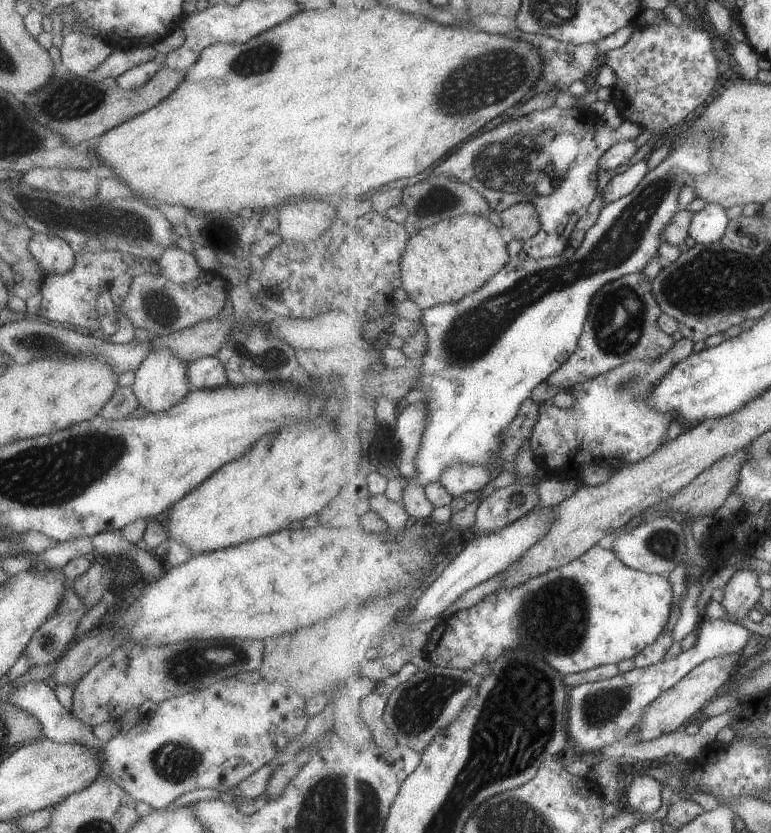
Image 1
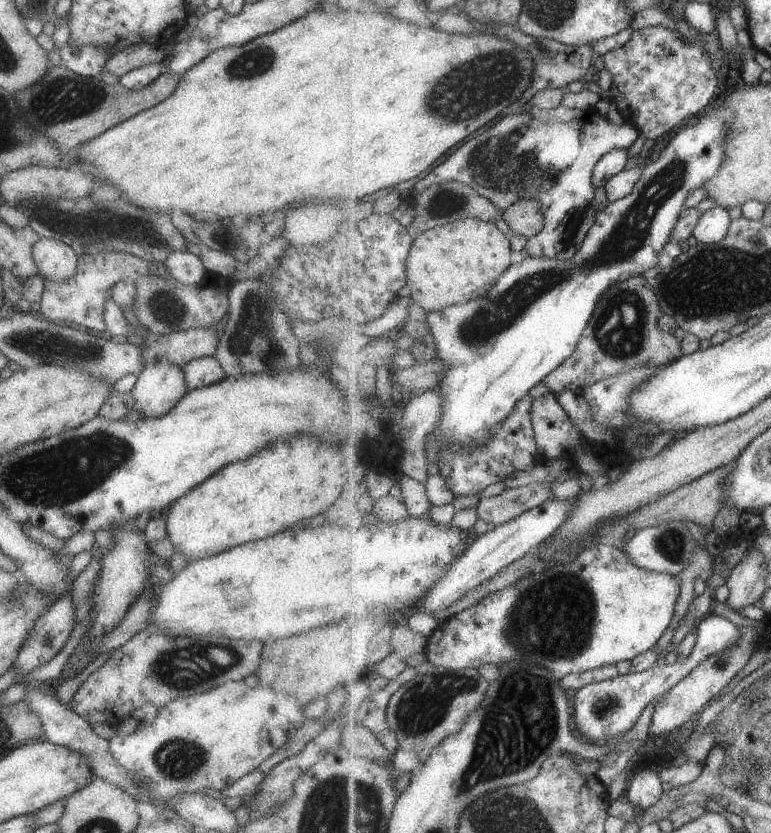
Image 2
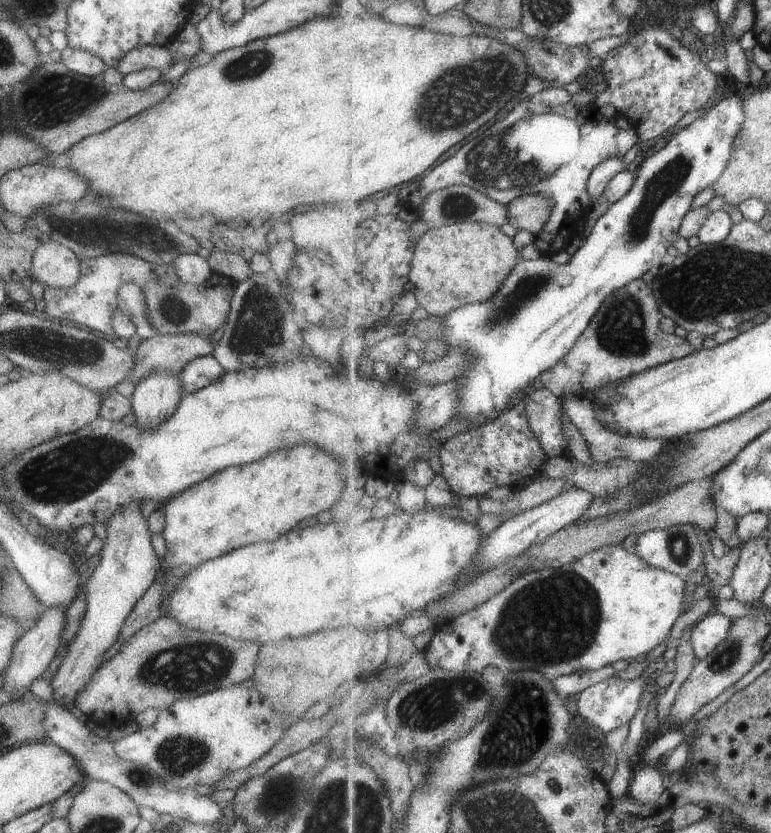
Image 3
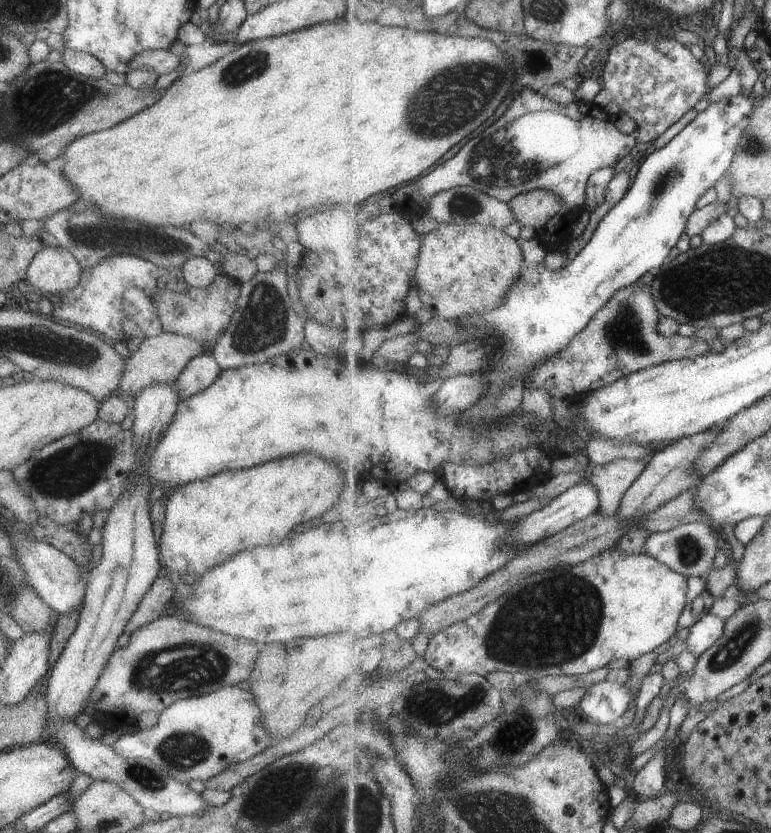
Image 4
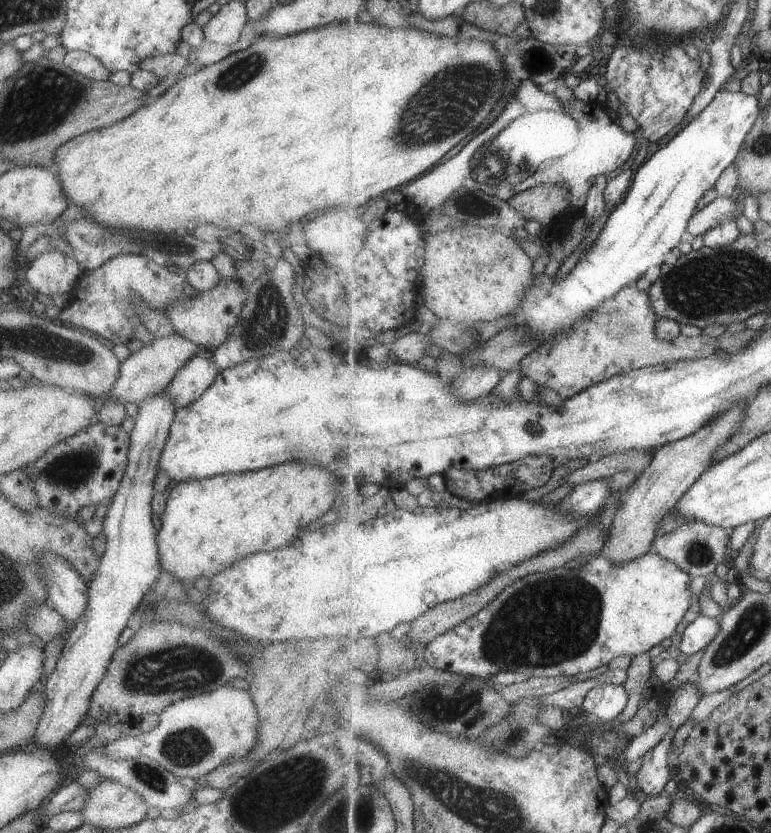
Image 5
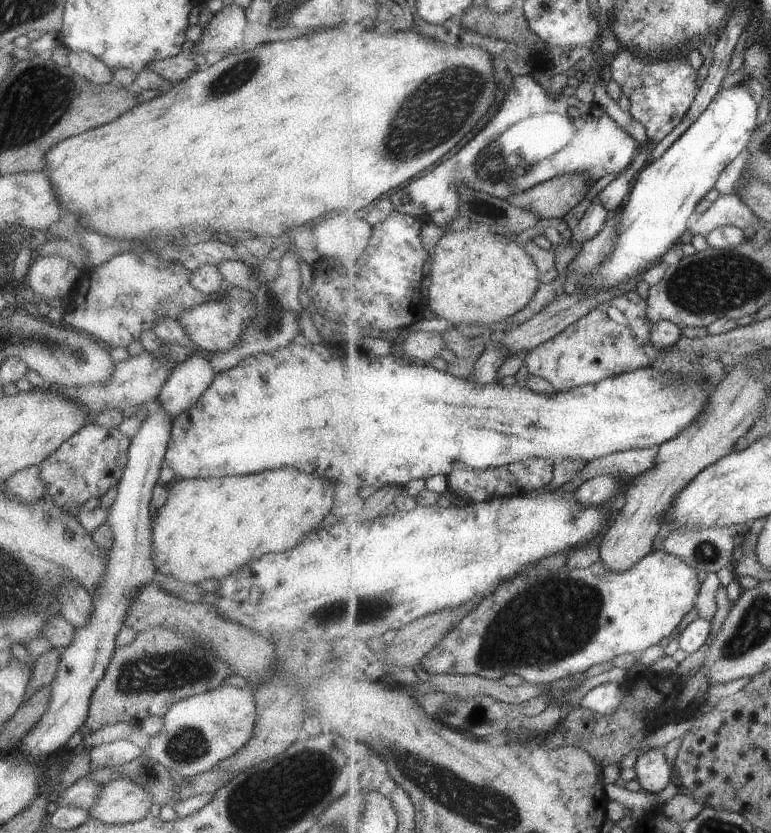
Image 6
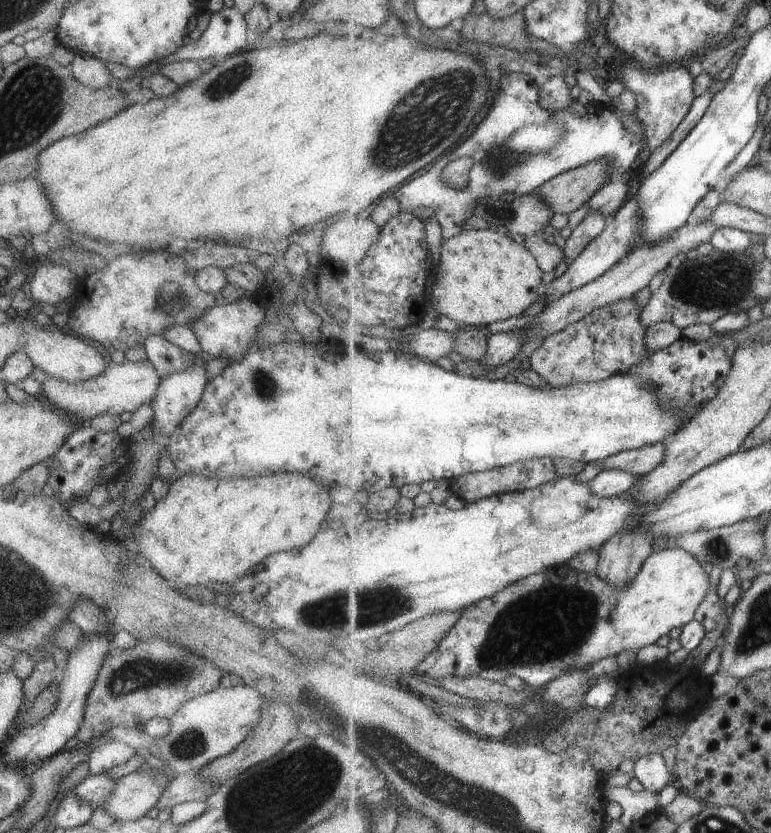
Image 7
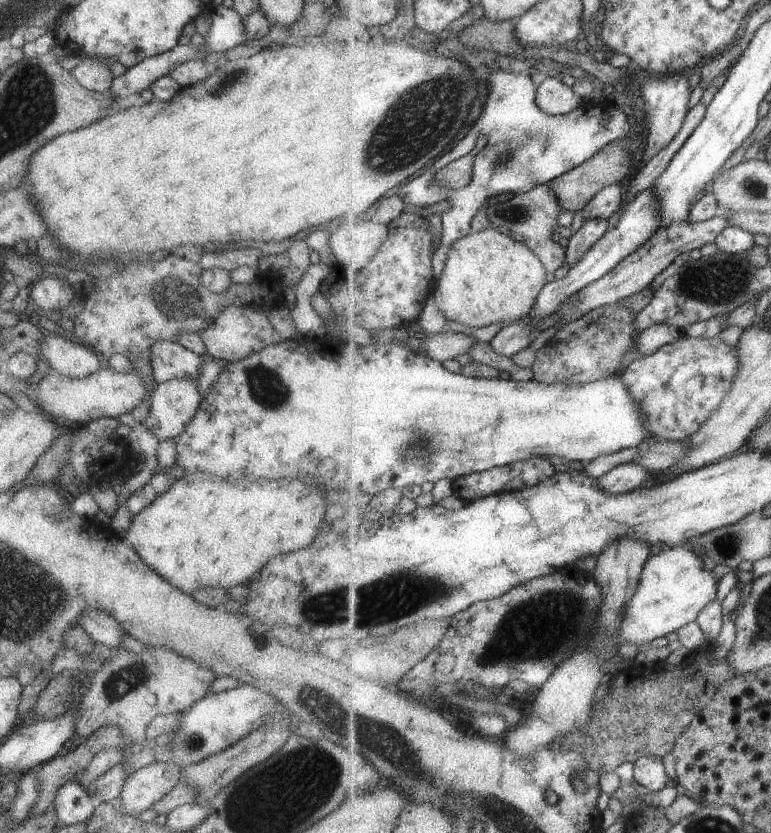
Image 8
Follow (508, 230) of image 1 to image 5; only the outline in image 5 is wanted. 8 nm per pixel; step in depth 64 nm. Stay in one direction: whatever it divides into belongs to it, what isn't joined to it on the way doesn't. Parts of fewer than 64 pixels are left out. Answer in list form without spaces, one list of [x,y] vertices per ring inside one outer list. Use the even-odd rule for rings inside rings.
[[[540,185],[515,194],[508,204],[524,215],[527,221],[535,221],[546,227],[564,216],[563,212],[569,208],[569,198],[568,187]]]

